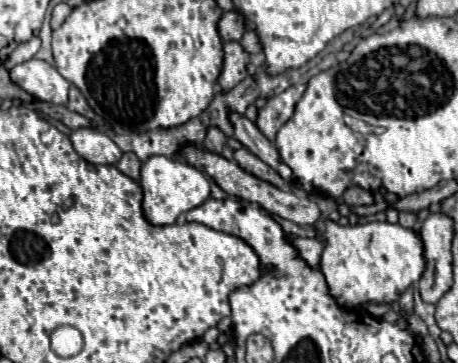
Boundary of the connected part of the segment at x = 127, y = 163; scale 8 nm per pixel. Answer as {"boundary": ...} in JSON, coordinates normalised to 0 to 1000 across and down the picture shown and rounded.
{"boundary":[[[273,419],[269,424],[269,435],[260,441],[260,452],[255,452],[255,463],[273,479],[273,485],[282,485],[282,490],[290,490],[290,496],[303,496],[303,468],[308,468],[308,441],[290,424],[290,419]]]}

